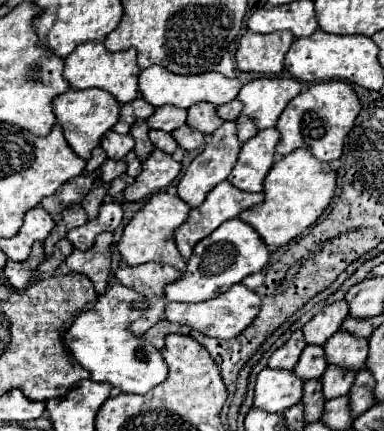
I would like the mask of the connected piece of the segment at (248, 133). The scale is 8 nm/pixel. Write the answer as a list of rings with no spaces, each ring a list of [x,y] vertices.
[[[240,116],[240,118],[236,120],[236,128],[238,128],[238,138],[240,138],[240,142],[246,142],[246,140],[250,140],[252,136],[258,134],[256,124],[254,124],[248,116]]]

